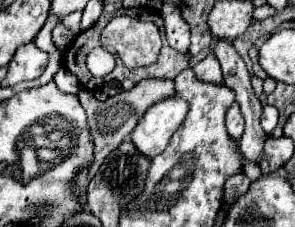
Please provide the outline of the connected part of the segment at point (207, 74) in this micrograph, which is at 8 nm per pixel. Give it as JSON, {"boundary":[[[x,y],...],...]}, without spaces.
{"boundary":[[[209,53],[203,61],[199,61],[195,67],[193,67],[195,75],[201,79],[201,81],[211,81],[211,83],[223,83],[223,77],[221,77],[221,67],[219,67],[219,61],[213,53]]]}

